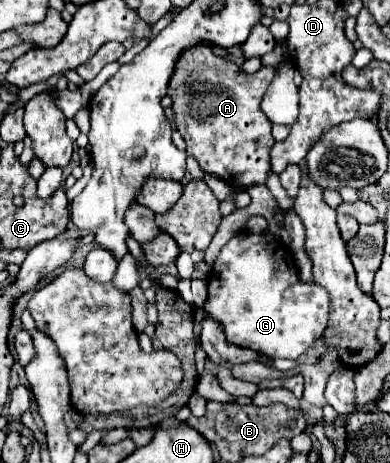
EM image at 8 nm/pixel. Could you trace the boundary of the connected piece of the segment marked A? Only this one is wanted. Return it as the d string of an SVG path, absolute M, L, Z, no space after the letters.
M207 43L189 47L187 51L183 51L183 55L179 55L175 63L167 95L173 101L177 131L187 143L187 153L197 159L197 163L205 173L213 173L221 177L227 185L239 187L239 189L245 189L251 185L265 185L271 173L269 151L275 139L271 135L271 121L263 115L259 105L273 79L273 67L261 67L257 73L247 75L233 61L219 59L219 55L211 51L211 47L213 45L207 45Z

